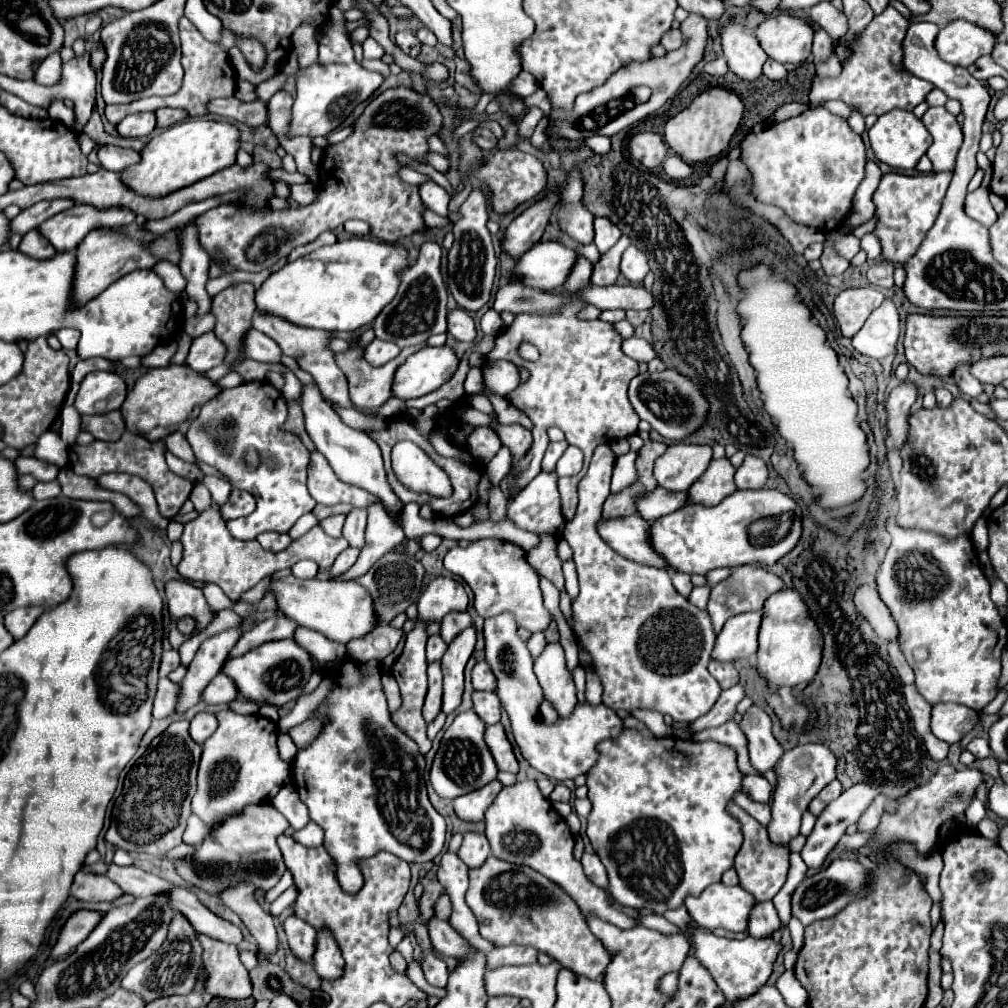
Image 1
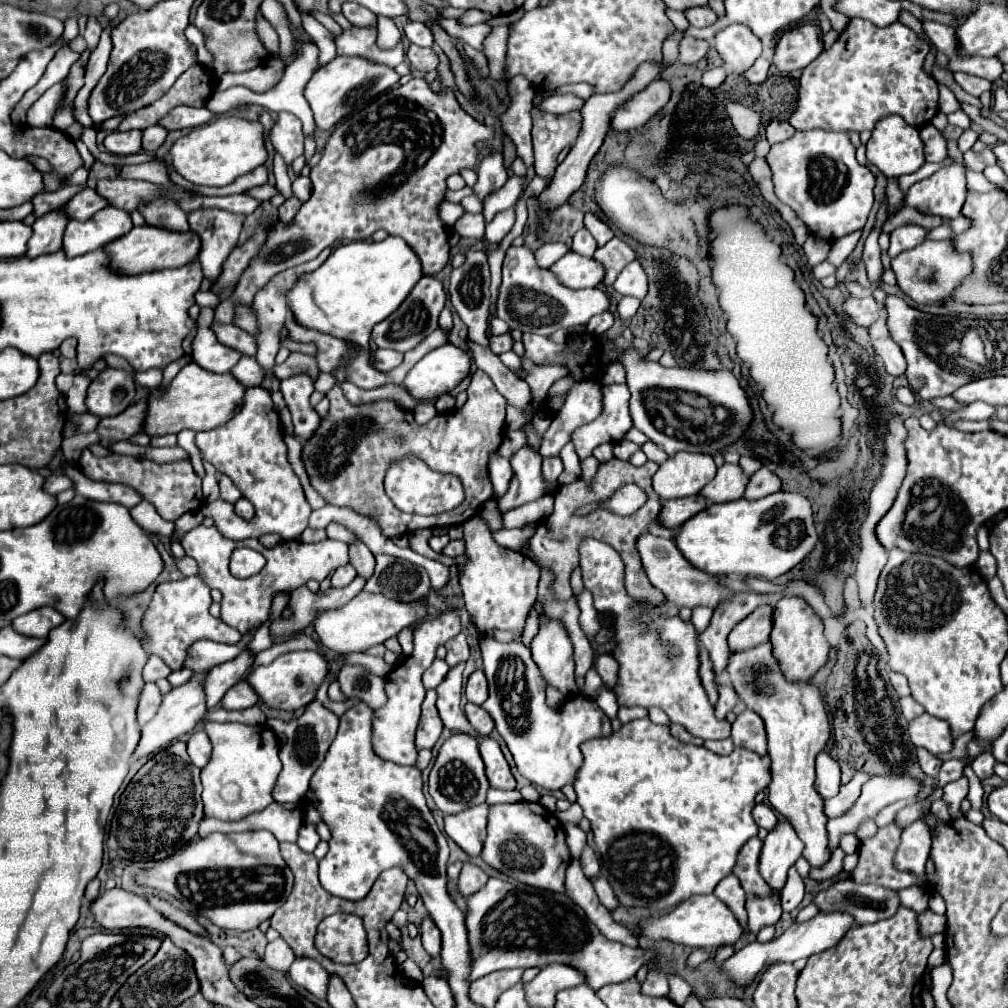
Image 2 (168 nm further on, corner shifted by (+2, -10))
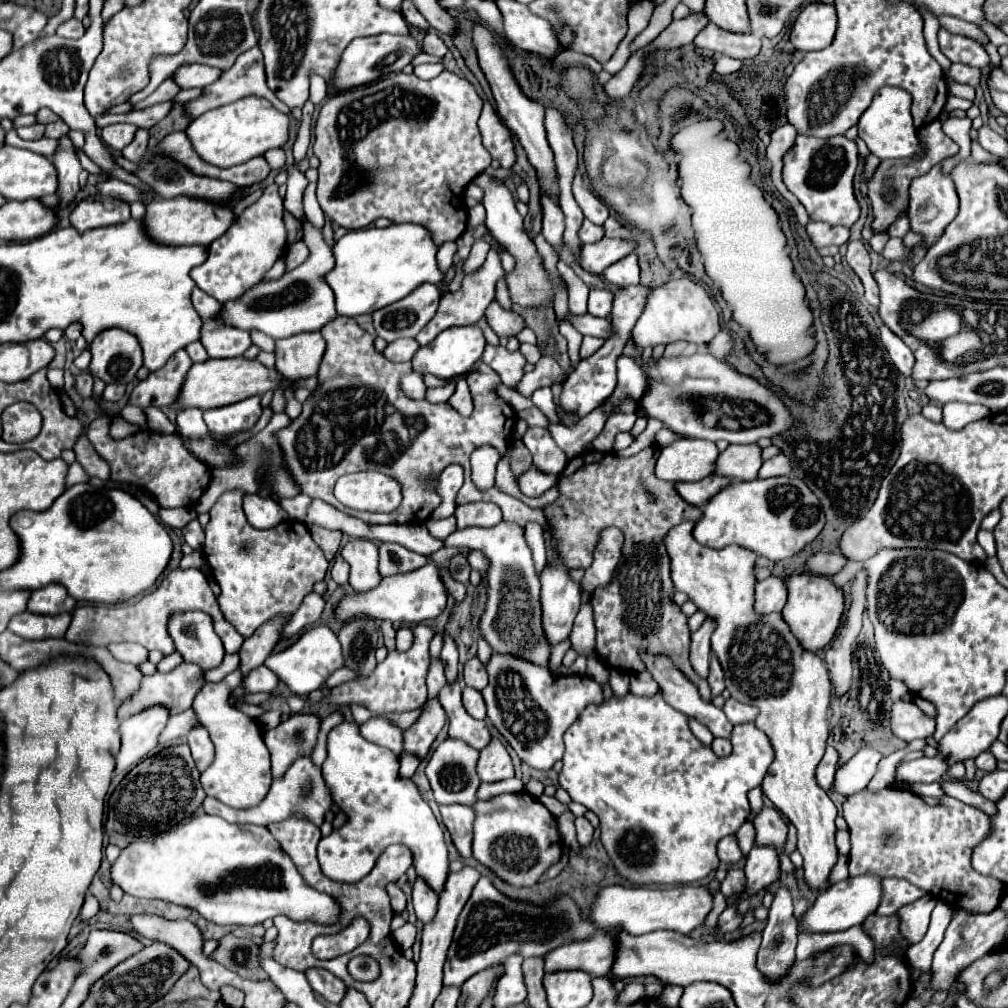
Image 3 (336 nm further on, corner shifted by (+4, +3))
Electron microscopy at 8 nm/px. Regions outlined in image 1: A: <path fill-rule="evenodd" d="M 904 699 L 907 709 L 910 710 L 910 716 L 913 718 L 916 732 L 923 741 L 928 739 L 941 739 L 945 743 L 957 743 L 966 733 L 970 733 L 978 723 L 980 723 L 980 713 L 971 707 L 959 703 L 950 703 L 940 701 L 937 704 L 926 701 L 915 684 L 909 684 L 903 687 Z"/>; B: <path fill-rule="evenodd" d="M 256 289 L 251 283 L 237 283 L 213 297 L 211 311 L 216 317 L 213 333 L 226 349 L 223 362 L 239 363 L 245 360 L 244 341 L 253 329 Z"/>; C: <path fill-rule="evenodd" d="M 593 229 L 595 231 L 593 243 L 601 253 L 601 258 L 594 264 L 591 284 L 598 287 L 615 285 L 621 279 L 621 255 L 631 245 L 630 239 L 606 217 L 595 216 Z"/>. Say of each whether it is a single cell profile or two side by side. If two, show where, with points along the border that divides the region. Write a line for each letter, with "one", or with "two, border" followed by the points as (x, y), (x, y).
A: two, border (934, 704), (931, 708), (930, 730), (938, 738)
B: one
C: two, border (622, 234), (616, 243), (601, 255)

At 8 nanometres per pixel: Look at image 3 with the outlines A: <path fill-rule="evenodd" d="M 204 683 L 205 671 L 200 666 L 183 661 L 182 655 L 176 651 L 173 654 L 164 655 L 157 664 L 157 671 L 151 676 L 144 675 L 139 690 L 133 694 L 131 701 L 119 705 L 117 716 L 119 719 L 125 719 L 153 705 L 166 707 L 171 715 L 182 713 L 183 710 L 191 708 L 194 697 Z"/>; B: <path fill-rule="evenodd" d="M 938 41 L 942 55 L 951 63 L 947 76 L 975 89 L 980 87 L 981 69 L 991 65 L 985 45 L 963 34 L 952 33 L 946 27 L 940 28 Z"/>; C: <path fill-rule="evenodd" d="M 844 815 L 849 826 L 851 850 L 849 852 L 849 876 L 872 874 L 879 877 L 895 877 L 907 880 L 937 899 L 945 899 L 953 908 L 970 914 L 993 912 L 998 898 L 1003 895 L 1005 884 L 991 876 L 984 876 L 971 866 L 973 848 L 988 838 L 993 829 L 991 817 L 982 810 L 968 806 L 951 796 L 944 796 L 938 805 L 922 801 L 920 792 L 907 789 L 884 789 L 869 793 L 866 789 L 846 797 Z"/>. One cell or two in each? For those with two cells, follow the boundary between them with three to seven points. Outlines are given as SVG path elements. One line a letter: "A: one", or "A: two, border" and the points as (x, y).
A: two, border (183, 661), (169, 671), (156, 671)
B: two, border (951, 63), (958, 62), (980, 69)
C: one

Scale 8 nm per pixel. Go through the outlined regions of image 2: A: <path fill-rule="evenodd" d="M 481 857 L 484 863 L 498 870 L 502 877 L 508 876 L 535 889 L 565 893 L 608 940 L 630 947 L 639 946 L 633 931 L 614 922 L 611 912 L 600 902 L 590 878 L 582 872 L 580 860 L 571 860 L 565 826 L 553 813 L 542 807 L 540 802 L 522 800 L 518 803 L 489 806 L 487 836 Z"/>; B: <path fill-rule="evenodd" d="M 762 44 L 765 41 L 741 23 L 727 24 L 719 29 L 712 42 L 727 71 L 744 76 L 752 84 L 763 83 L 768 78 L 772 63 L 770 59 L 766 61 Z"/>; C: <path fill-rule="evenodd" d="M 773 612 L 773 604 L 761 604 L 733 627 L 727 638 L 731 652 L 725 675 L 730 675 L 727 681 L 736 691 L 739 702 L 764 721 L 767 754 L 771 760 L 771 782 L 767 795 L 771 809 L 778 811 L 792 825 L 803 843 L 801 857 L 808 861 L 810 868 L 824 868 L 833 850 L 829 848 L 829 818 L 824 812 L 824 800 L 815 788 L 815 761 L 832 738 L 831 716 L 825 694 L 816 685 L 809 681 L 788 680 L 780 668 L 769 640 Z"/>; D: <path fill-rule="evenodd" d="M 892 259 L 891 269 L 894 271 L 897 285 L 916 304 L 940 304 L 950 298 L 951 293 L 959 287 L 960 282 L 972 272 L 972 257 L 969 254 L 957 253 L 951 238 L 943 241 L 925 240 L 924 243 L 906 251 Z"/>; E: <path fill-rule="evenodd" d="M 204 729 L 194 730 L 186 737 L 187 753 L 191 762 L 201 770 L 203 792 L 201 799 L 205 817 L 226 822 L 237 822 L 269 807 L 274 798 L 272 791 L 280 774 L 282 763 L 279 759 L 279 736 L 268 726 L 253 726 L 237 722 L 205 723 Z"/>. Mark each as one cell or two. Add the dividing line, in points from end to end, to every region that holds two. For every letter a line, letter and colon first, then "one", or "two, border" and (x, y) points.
A: two, border (571, 860), (564, 874), (563, 885), (565, 892)
B: two, border (764, 55), (761, 55), (743, 75)
C: two, border (768, 640), (759, 642), (746, 649), (733, 650), (731, 652)
D: one
E: two, border (203, 729), (209, 738), (212, 750), (209, 760), (202, 770)

